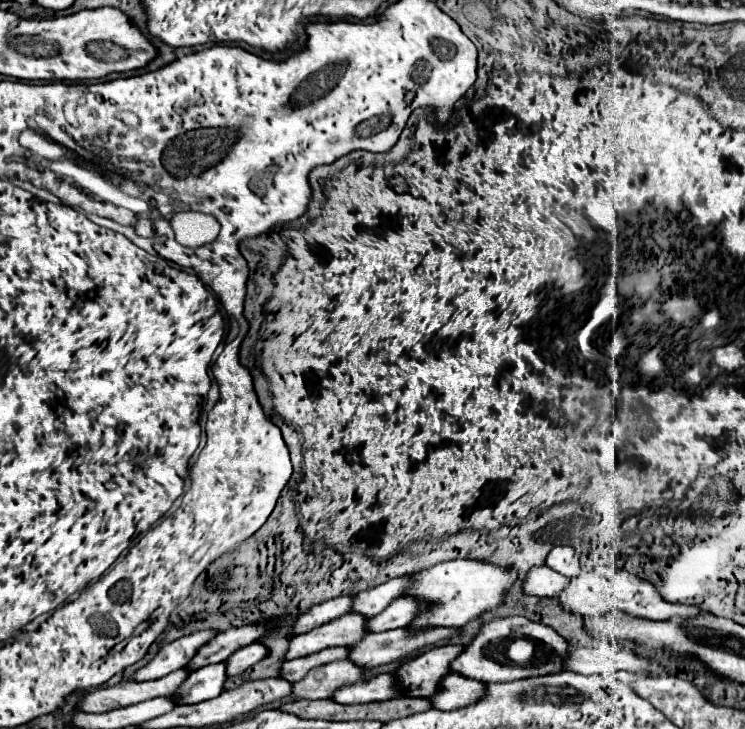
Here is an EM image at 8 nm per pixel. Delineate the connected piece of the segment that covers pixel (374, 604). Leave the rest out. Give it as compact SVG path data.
M404 574L404 576L388 580L386 584L376 586L372 590L360 592L360 598L356 598L356 610L354 612L364 614L366 618L380 614L390 602L394 602L396 598L402 598L400 594L404 594L412 586L412 582L414 582L412 574Z

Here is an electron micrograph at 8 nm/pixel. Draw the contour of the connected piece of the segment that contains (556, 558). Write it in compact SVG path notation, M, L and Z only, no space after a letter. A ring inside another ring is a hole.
M556 546L546 558L546 566L554 568L556 572L566 574L566 576L580 574L580 560L572 546Z

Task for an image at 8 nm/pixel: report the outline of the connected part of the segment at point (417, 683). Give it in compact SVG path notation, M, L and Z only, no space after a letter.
M460 644L438 646L424 654L404 662L396 676L400 676L400 688L406 696L434 696L440 690L440 682L450 674L450 664L464 652Z

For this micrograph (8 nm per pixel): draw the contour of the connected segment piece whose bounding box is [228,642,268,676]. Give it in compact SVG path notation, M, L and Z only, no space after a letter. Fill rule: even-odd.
M254 642L254 644L248 644L248 646L240 648L240 652L232 654L228 658L228 676L238 676L238 674L246 672L256 662L260 662L266 654L268 654L268 648L260 642Z

